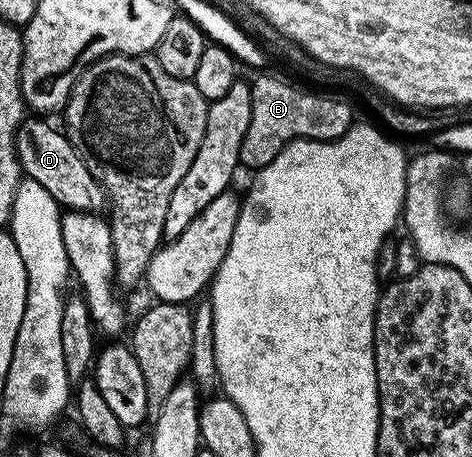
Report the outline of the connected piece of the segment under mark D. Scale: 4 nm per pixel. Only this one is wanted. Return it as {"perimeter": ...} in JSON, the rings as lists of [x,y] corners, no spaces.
{"perimeter":[[[26,119],[20,124],[20,130],[16,132],[16,154],[20,160],[20,168],[23,176],[29,181],[39,183],[46,187],[50,195],[65,210],[78,213],[103,214],[106,209],[106,194],[104,188],[90,175],[86,163],[76,153],[71,141],[63,132],[60,133],[52,125],[47,125],[47,120]]]}

